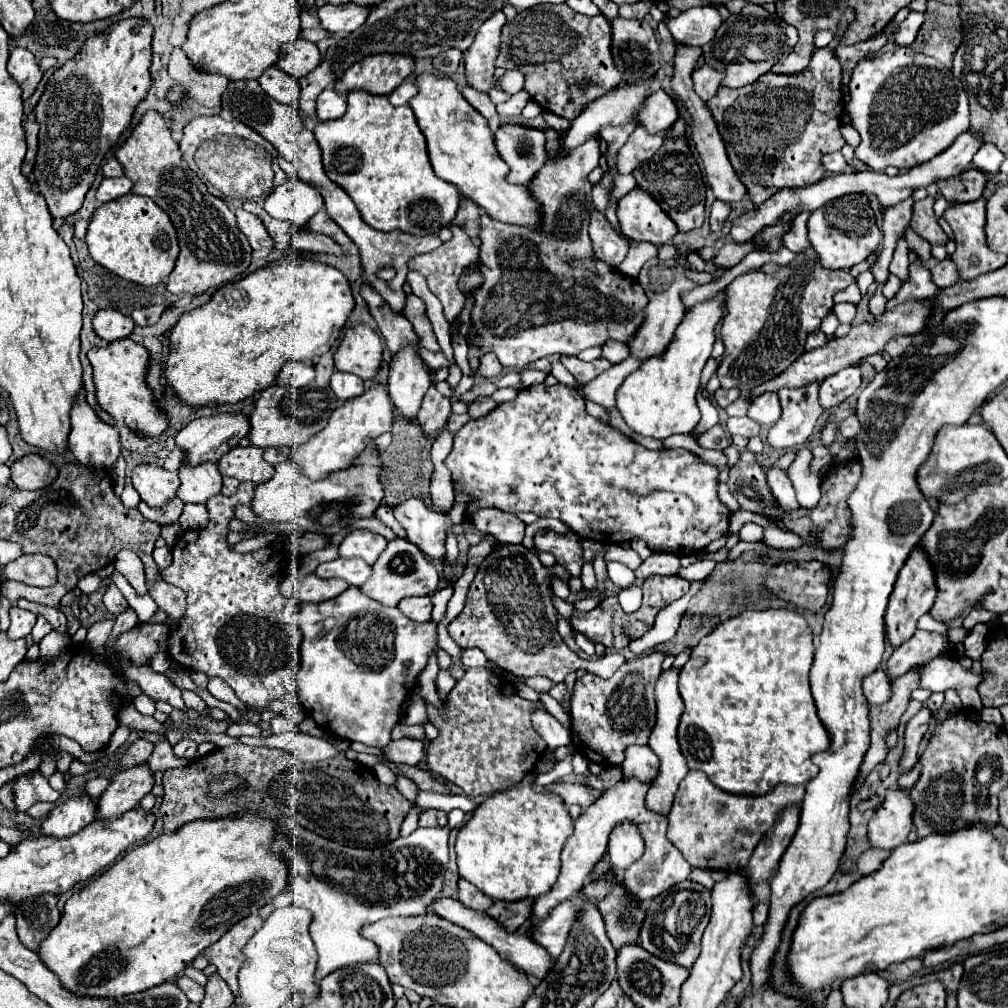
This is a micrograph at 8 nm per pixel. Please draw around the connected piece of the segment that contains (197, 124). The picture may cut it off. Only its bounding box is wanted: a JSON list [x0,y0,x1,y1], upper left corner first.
[180,116,278,170]

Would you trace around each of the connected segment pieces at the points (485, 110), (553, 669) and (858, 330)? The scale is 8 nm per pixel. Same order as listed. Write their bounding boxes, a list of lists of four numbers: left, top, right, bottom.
[[460,86,500,132],[448,542,596,684],[748,302,930,402]]

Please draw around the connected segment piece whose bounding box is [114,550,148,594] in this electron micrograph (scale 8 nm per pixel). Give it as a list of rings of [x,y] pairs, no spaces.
[[[122,550],[122,552],[116,556],[114,568],[128,578],[128,582],[136,588],[138,594],[146,594],[146,592],[148,592],[146,582],[144,582],[144,564],[142,564],[142,560],[138,558],[138,554],[134,554],[132,550]]]

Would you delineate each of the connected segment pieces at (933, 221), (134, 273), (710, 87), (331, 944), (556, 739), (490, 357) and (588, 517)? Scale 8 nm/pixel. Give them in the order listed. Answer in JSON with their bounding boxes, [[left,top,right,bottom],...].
[[910,196,948,244],[86,194,178,286],[692,66,722,102],[272,818,450,984],[532,710,570,752],[478,354,502,380],[444,384,730,556]]

